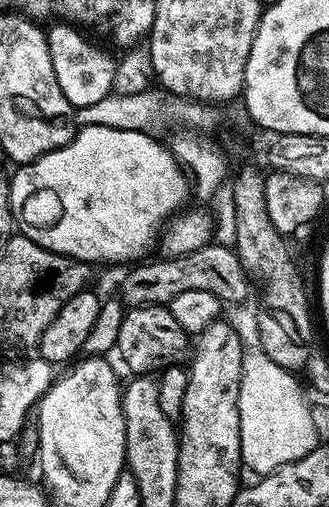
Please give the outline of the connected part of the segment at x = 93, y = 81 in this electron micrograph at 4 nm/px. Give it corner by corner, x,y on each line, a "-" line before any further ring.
55,22
50,27
46,29
46,34
49,58
53,58
53,74
57,74
57,86
61,86
61,94
65,94
72,108
91,106
111,94
116,57
111,57
105,49
90,44
76,25

